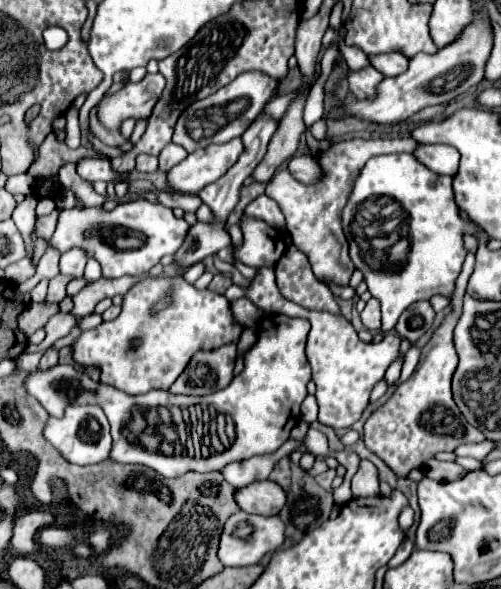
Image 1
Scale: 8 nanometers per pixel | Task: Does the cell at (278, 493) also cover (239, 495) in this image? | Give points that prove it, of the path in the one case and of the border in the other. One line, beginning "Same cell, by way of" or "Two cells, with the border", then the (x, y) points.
Same cell, by way of (259, 493)

